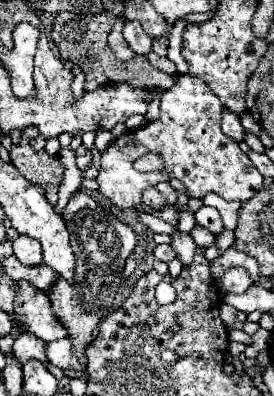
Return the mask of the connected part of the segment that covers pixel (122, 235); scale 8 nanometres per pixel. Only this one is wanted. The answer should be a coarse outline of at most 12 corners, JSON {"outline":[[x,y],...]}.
{"outline":[[90,194],[62,210],[76,254],[74,282],[50,290],[72,354],[114,304],[130,226]]}

